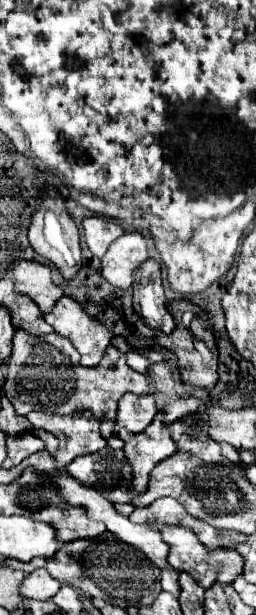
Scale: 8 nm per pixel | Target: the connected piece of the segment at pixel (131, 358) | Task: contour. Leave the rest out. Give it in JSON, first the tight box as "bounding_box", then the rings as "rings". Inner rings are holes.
{"bounding_box":[127,352,149,374],"rings":[[[129,352],[129,354],[127,354],[127,364],[129,364],[133,370],[137,370],[137,372],[147,374],[147,368],[149,368],[149,360],[147,360],[147,356],[137,354],[137,352]]]}

